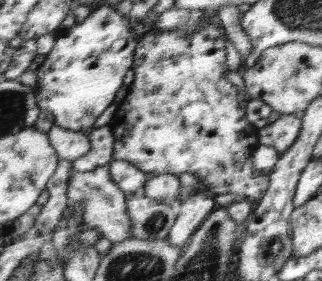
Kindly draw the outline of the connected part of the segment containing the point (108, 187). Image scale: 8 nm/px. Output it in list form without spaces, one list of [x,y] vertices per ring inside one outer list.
[[[110,165],[93,171],[82,172],[74,168],[68,196],[71,202],[82,202],[86,210],[84,223],[90,228],[98,228],[104,232],[113,243],[121,243],[132,238],[133,217],[129,213],[129,199],[131,195],[122,190],[121,185],[114,180],[113,169]]]

